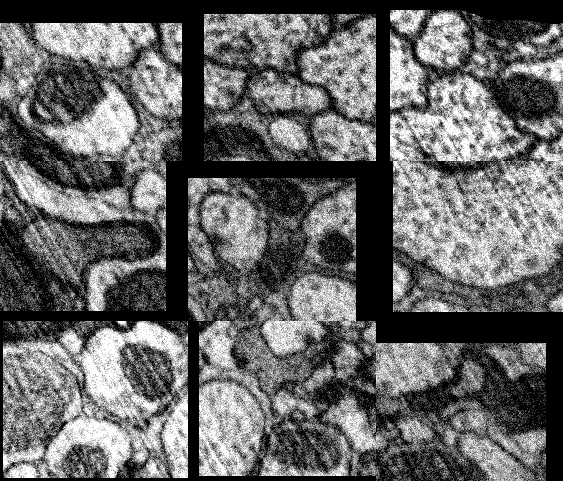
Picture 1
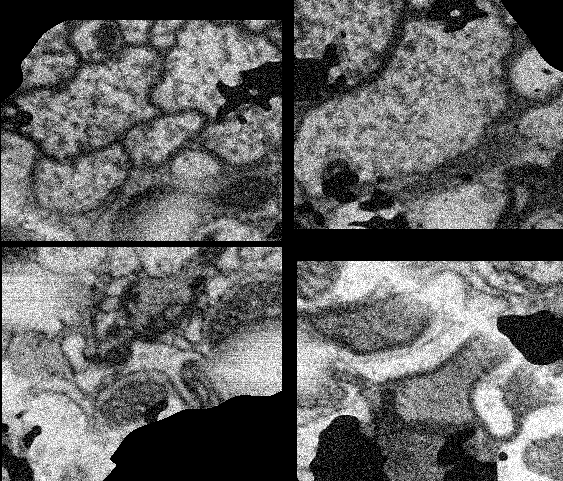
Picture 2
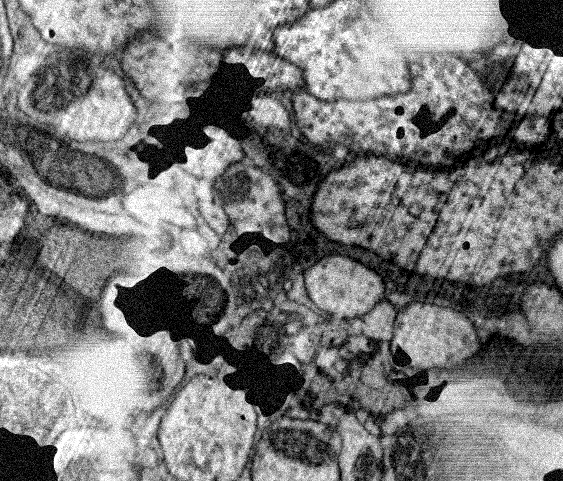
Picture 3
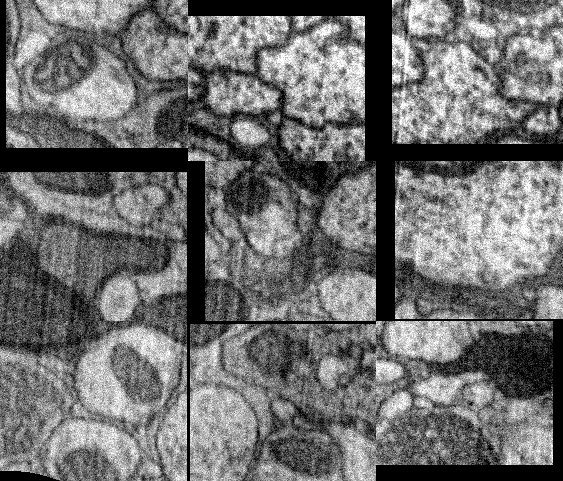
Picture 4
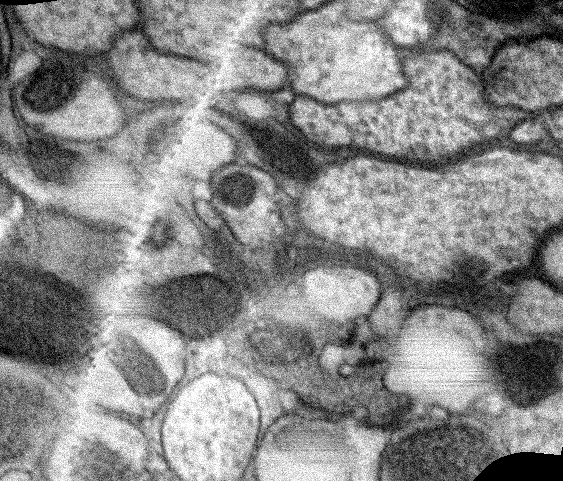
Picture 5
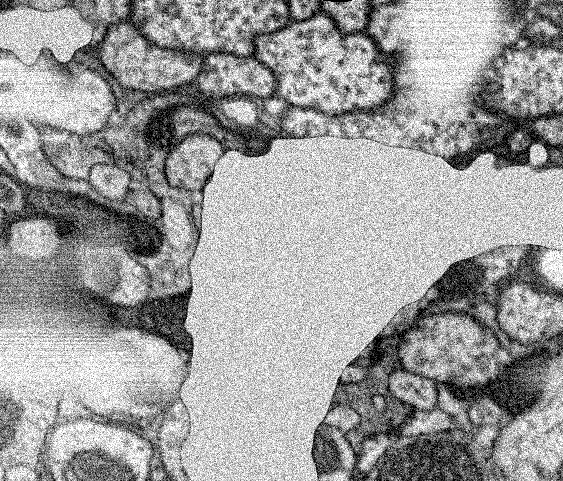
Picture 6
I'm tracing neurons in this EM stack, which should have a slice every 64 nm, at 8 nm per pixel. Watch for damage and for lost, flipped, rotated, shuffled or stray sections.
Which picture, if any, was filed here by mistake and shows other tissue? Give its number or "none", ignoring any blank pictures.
none

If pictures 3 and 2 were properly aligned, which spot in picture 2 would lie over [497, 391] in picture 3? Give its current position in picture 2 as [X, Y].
[551, 221]

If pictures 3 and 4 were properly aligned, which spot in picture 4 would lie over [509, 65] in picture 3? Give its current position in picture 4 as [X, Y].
[524, 56]

